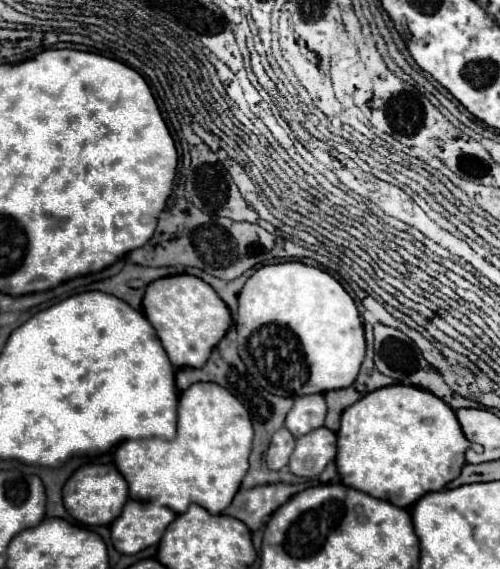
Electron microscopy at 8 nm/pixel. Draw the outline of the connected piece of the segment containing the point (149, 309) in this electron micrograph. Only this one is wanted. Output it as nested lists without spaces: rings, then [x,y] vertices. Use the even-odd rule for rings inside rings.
[[[189,274],[167,276],[151,282],[143,296],[143,312],[157,330],[157,336],[175,368],[203,366],[211,350],[231,326],[231,314],[227,304],[207,282]]]

